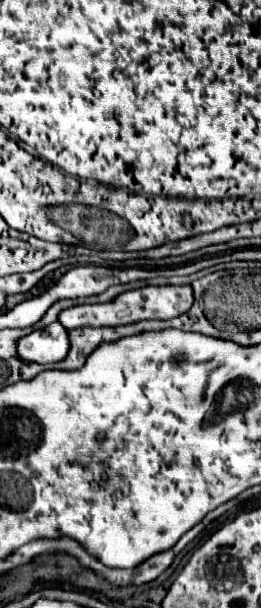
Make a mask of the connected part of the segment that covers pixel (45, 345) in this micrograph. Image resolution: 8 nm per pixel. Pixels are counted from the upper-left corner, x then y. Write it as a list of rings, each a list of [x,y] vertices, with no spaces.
[[[51,323],[45,329],[33,331],[17,341],[17,357],[35,363],[57,363],[69,351],[67,329],[59,323]]]

